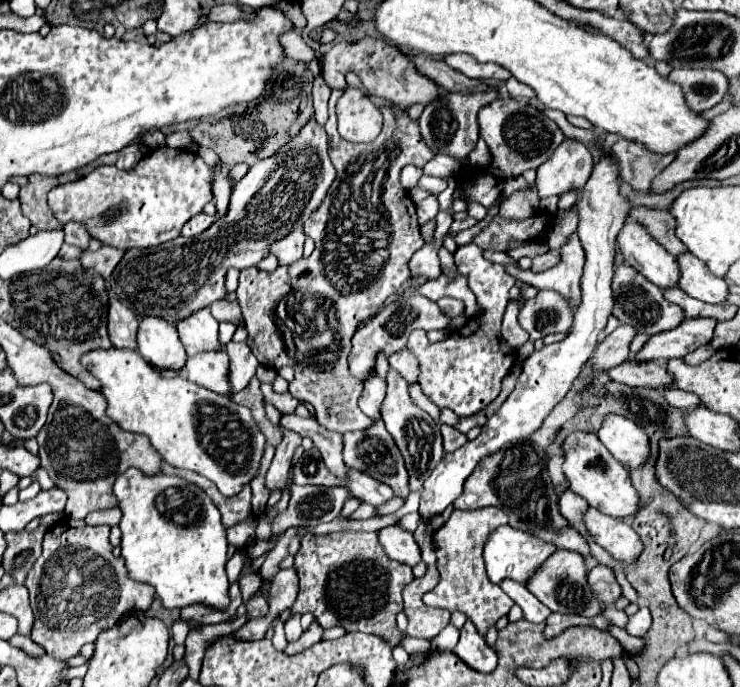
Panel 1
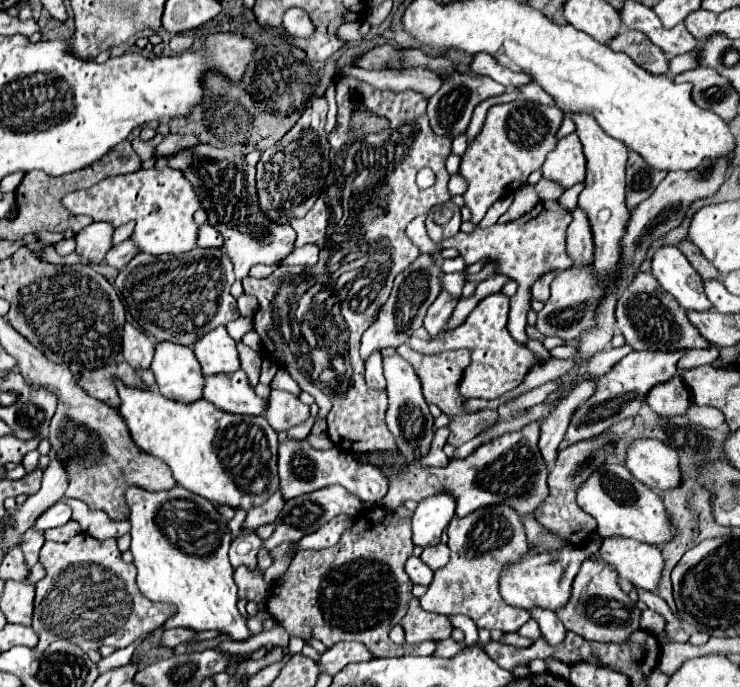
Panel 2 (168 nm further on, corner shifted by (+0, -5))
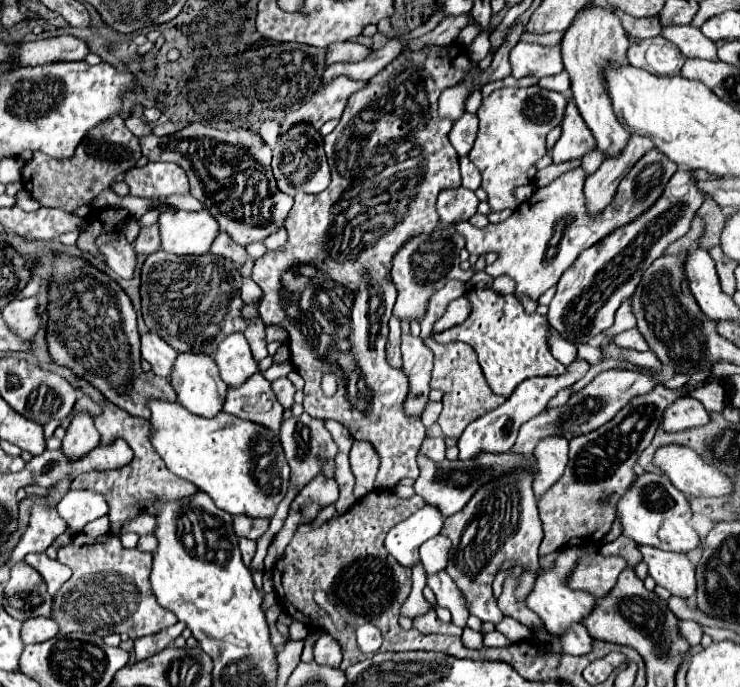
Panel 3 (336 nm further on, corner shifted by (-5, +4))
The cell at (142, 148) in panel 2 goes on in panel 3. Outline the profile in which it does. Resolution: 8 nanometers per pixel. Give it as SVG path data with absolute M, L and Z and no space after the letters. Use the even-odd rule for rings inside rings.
M129 115L129 117L125 119L125 123L127 123L127 129L129 129L135 137L143 137L143 135L149 135L149 133L151 133L151 125L145 123L141 117Z

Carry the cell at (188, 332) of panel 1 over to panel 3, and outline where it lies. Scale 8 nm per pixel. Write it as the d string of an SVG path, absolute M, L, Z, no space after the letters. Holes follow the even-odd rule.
M233 333L227 339L223 339L213 359L219 367L221 379L231 387L239 387L251 375L259 373L259 363L253 359L243 333Z

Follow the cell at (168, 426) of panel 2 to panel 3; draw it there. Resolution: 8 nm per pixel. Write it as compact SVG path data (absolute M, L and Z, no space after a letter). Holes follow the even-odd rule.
M149 401L149 407L153 447L171 473L197 485L219 509L231 515L265 519L275 515L277 505L289 489L289 463L273 431L225 413L205 419L169 401Z

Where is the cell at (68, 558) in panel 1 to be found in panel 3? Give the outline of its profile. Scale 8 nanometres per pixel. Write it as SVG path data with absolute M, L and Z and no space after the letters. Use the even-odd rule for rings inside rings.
M75 535L67 547L59 549L57 559L73 569L73 577L61 589L61 599L55 599L53 603L53 621L59 623L61 633L83 631L83 633L95 633L99 637L105 637L109 633L127 633L131 639L137 639L137 637L159 633L161 629L177 623L177 617L171 611L165 611L153 595L153 589L149 583L153 553L125 549L119 537L113 539L113 535L105 535L105 543L91 543L91 545L83 543L83 539Z

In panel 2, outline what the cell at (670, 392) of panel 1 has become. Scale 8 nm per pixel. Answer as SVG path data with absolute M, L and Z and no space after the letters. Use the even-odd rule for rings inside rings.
M692 404L686 412L686 418L692 424L700 424L704 428L724 428L724 414L710 406L696 406Z

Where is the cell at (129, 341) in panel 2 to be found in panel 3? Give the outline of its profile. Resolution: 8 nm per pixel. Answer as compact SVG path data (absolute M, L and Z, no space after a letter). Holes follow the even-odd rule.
M147 333L141 337L141 355L151 363L151 371L159 377L169 379L177 351L173 351L157 333Z

